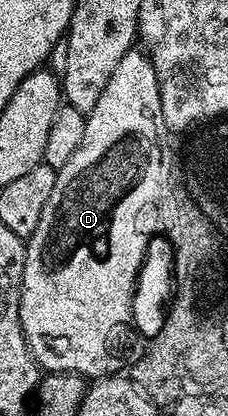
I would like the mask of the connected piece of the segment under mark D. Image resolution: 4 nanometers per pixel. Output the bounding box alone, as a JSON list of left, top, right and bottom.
[19,49,175,381]

